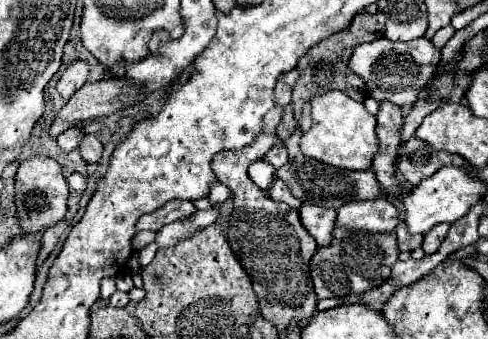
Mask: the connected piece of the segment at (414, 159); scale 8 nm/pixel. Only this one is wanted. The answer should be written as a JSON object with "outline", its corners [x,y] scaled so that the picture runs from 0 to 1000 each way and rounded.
{"outline":[[[844,401],[828,425],[828,448],[816,466],[816,501],[828,519],[828,531],[836,531],[844,549],[861,543],[869,525],[881,525],[893,501],[902,501],[906,490],[918,490],[918,484],[951,490],[951,496],[967,501],[947,460],[922,454],[922,448],[898,448],[852,401]]]}

